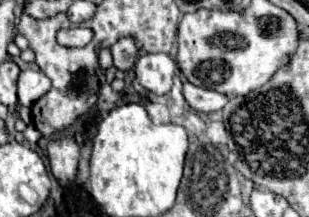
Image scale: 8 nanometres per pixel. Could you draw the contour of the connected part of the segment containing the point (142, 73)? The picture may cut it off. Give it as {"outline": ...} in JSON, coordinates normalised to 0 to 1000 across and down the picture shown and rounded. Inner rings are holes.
{"outline":[[[511,240],[511,249],[460,249],[440,276],[440,359],[447,378],[498,424],[498,433],[537,433],[557,406],[557,359],[570,341],[570,286],[550,267],[550,249]]]}

